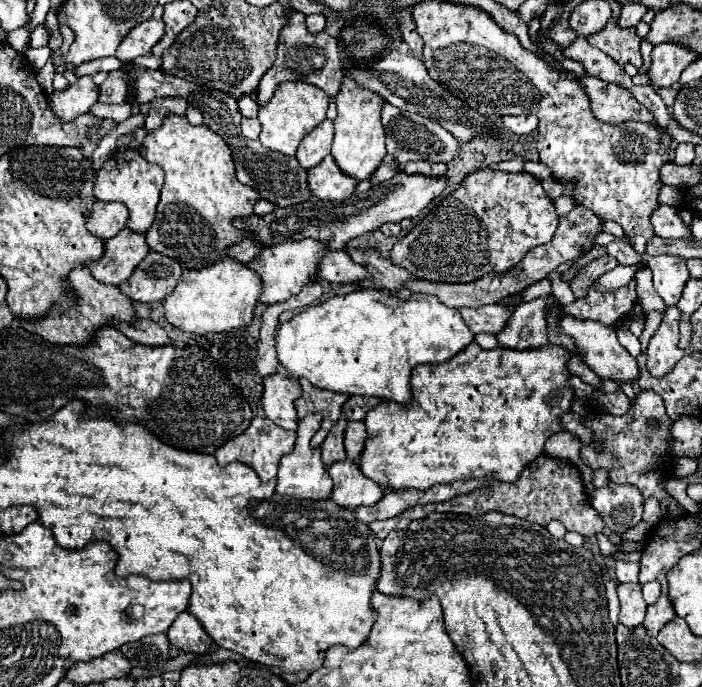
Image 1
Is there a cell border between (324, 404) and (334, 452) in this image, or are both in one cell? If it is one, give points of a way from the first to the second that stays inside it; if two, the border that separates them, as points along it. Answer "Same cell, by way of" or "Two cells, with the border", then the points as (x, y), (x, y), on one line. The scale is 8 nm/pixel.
Two cells, with the border (320, 447), (325, 441), (329, 430), (331, 430), (342, 415)

